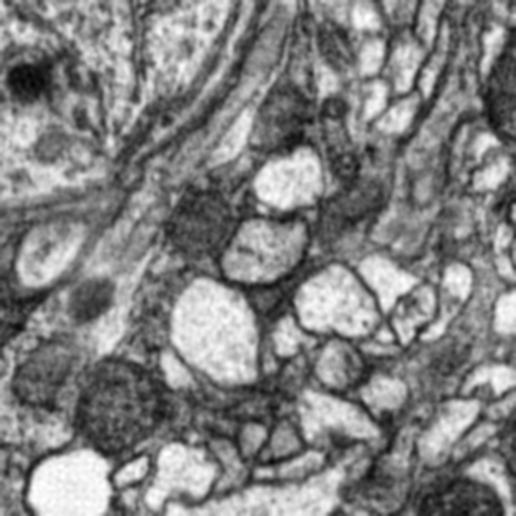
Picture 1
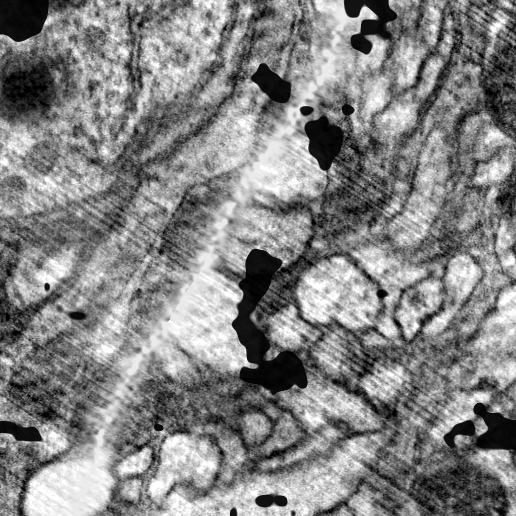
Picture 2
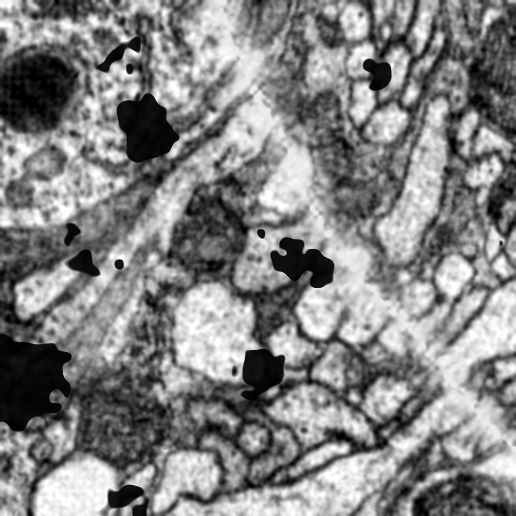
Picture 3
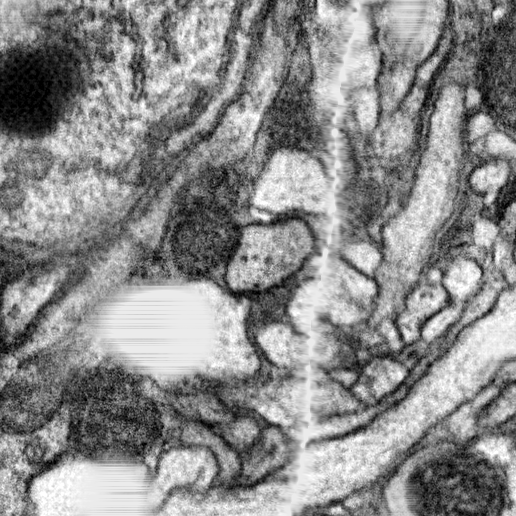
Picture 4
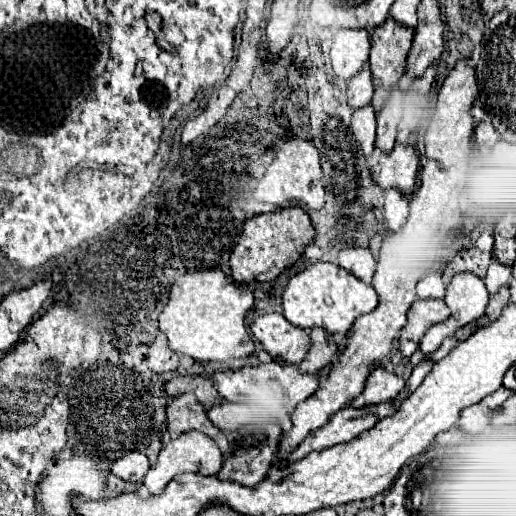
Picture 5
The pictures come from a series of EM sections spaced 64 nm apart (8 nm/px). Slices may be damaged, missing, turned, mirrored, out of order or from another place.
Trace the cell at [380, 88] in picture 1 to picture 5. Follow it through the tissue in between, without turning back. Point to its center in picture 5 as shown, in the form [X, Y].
[364, 121]

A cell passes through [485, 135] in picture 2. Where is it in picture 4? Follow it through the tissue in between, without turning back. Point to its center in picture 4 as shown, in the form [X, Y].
[498, 145]

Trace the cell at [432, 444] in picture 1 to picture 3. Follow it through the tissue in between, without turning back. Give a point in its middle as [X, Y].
[460, 445]

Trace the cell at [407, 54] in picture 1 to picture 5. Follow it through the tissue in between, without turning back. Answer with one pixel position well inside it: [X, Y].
[391, 114]

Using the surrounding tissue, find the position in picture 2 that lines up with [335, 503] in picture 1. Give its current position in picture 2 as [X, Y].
[339, 495]

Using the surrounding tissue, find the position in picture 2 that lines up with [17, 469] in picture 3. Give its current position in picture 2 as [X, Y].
[7, 468]

